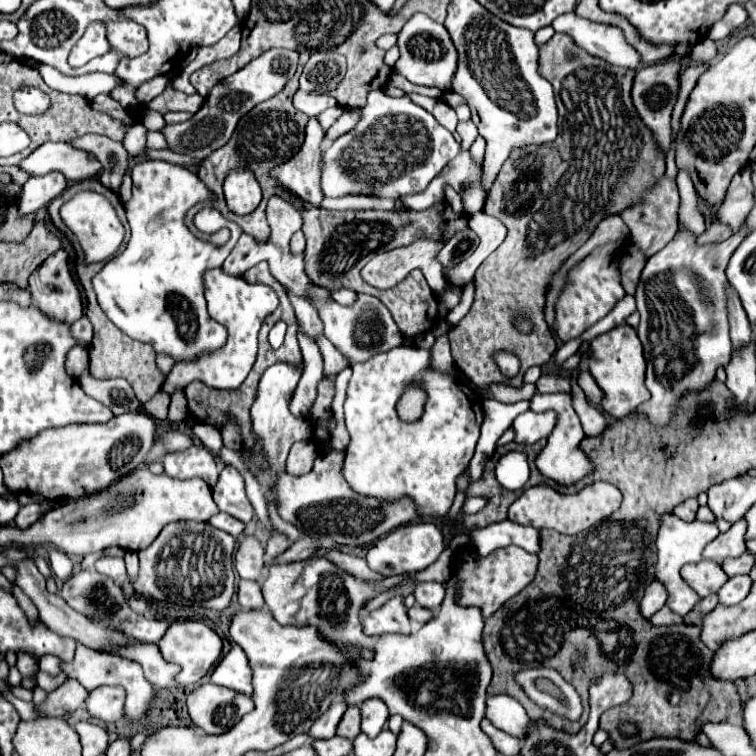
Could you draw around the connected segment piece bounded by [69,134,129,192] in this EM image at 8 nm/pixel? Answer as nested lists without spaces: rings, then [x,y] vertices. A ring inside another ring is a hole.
[[[87,134],[71,140],[77,150],[83,150],[87,154],[93,154],[97,160],[103,162],[103,174],[99,176],[101,184],[111,188],[113,192],[119,190],[123,176],[129,172],[129,162],[127,162],[127,150],[123,148],[121,142],[115,142],[107,136],[101,134]]]

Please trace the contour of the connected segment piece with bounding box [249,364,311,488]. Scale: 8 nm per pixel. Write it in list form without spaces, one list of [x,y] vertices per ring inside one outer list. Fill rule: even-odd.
[[[273,364],[261,378],[259,382],[259,390],[257,390],[257,398],[259,398],[259,418],[253,416],[253,430],[261,436],[261,442],[257,444],[257,448],[263,448],[269,456],[271,468],[267,472],[259,472],[251,462],[251,470],[257,474],[257,478],[261,480],[261,484],[265,484],[265,488],[275,482],[275,478],[285,470],[285,460],[287,460],[287,452],[291,448],[293,442],[303,440],[303,438],[311,438],[311,426],[307,426],[307,420],[295,418],[289,412],[289,402],[291,396],[295,392],[295,386],[301,378],[301,368],[293,368],[289,364]]]

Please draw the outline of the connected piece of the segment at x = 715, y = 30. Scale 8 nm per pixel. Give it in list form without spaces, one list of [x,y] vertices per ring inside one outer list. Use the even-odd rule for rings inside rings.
[[[731,4],[729,10],[727,10],[727,14],[725,14],[719,22],[715,22],[715,24],[711,26],[707,38],[711,38],[711,40],[723,40],[723,38],[729,36],[737,26],[745,24],[745,20],[747,20],[747,10],[745,10],[741,4]]]

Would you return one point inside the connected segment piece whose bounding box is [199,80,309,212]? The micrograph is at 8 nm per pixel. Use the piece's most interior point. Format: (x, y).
(272, 132)

